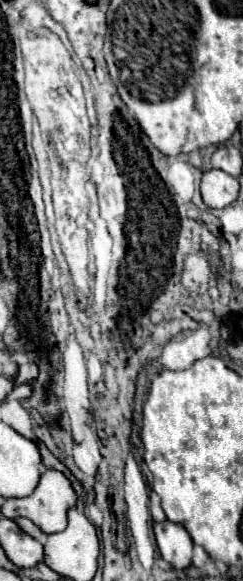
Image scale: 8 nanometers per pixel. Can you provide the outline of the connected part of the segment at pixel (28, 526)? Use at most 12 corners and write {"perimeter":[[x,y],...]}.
{"perimeter":[[17,519],[17,525],[39,541],[45,541],[45,533],[29,519]]}

